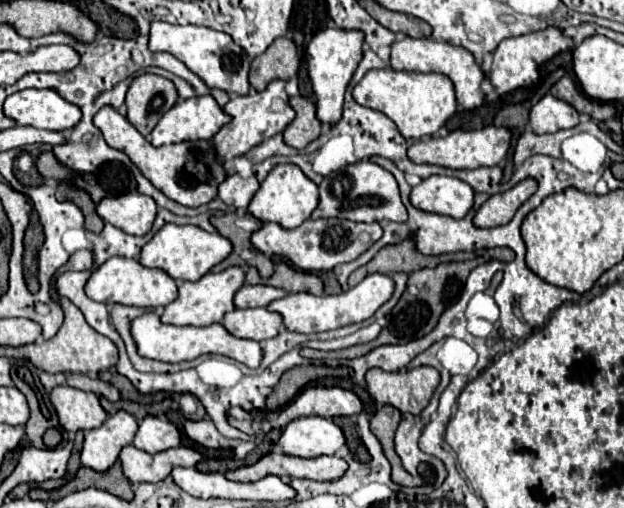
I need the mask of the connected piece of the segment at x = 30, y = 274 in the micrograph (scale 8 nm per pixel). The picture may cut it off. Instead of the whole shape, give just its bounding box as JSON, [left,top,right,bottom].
[24,212,44,292]

